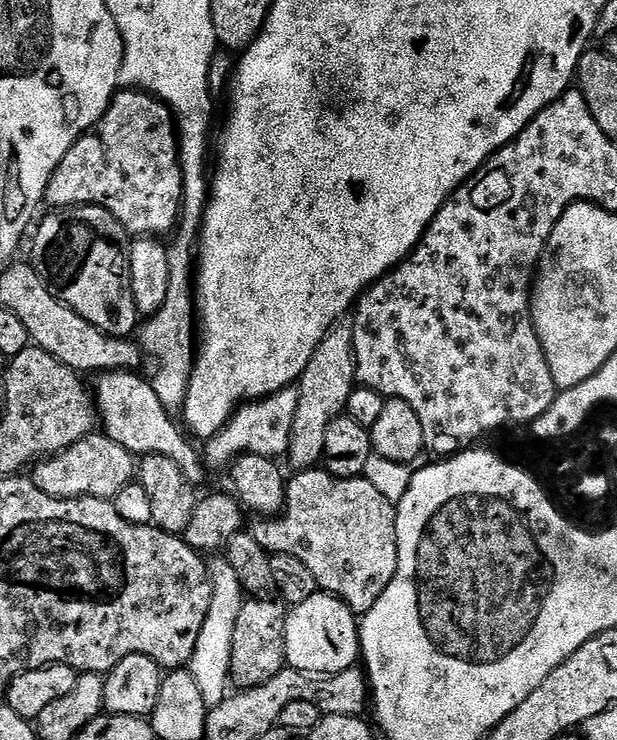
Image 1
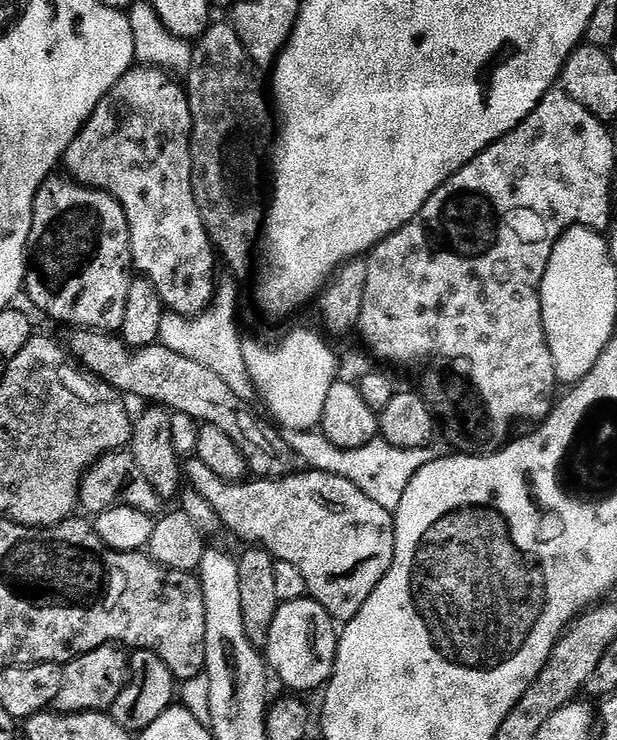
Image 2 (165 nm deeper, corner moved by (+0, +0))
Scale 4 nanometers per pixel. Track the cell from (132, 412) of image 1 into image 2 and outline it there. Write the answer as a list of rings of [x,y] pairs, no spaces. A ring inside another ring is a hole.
[[[192,458],[186,464],[186,480],[190,487],[197,491],[218,514],[221,525],[229,528],[234,535],[248,546],[259,546],[272,555],[272,559],[290,562],[306,578],[308,596],[317,600],[337,622],[347,622],[366,606],[366,598],[374,594],[378,582],[386,578],[394,562],[396,549],[396,517],[393,513],[382,510],[374,498],[366,498],[354,482],[338,478],[334,474],[297,471],[295,474],[281,476],[278,480],[252,478],[247,482],[233,482],[218,478],[206,462]]]

